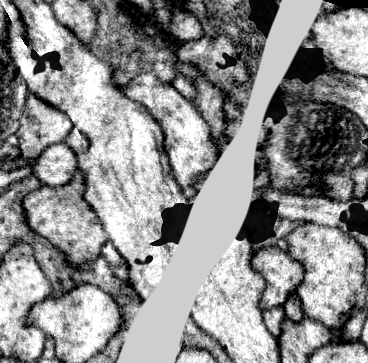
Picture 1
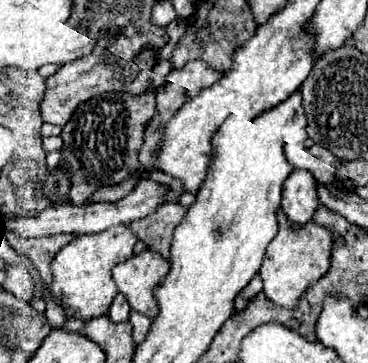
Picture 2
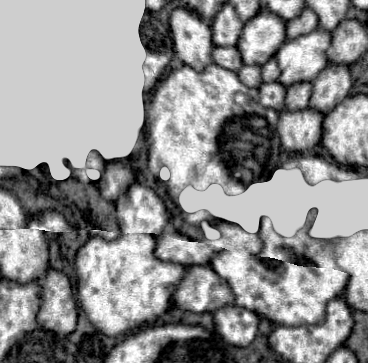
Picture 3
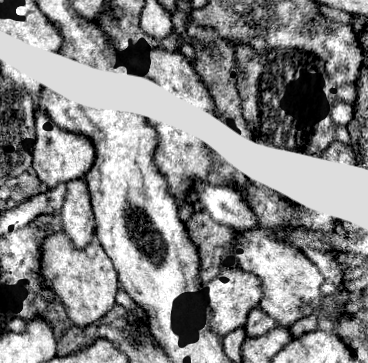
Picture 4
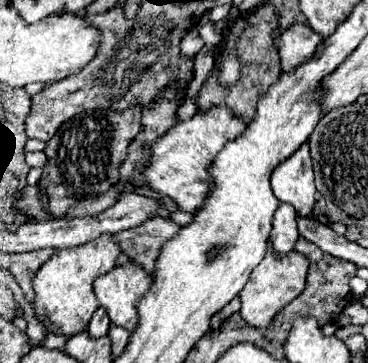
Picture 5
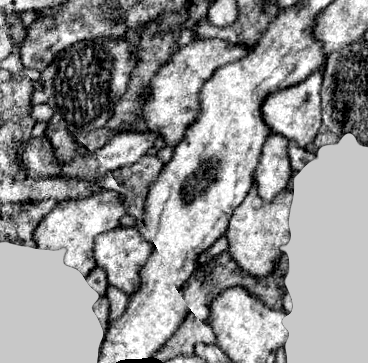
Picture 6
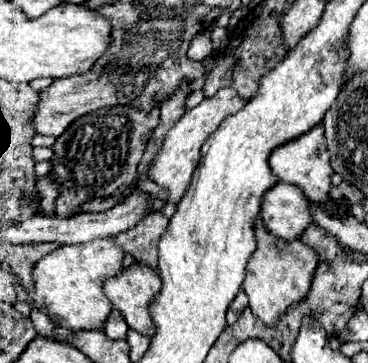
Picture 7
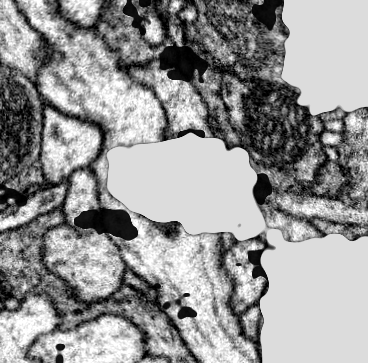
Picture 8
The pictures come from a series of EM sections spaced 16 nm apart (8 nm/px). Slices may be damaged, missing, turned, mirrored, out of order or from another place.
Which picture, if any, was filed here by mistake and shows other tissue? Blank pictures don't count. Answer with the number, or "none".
3

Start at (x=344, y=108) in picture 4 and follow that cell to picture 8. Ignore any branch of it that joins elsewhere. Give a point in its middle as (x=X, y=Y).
(x=328, y=139)

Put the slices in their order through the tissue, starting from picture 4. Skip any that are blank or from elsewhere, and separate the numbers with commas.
4, 6, 8, 5, 2, 7, 1

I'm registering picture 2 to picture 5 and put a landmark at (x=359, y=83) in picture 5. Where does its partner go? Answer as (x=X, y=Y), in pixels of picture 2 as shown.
(x=342, y=25)

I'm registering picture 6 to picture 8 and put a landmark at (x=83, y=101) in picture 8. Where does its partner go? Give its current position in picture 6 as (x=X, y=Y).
(x=283, y=74)

